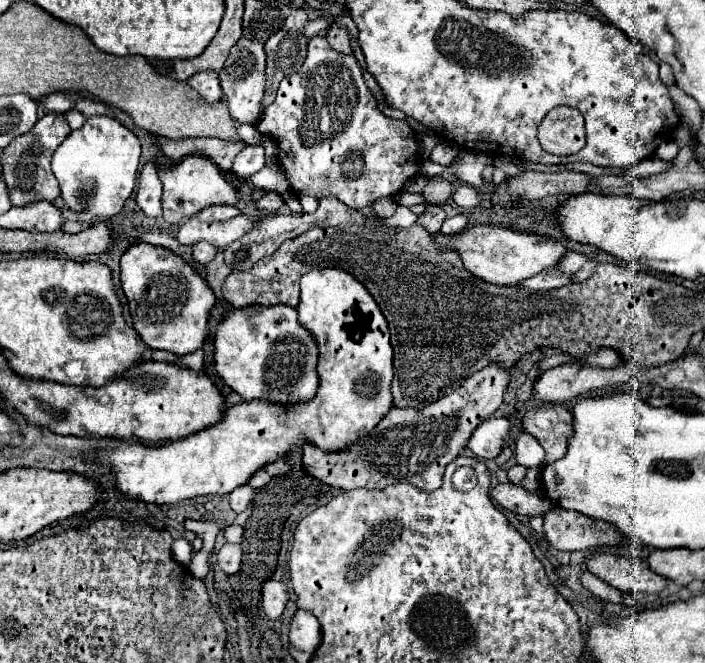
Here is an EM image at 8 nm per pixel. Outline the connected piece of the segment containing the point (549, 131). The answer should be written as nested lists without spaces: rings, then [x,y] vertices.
[[[553,108],[539,126],[539,142],[551,154],[575,154],[585,146],[585,122],[579,110]]]

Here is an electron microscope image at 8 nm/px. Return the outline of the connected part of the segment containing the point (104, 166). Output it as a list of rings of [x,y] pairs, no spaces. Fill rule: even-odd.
[[[93,116],[91,120],[83,124],[83,128],[73,130],[63,140],[63,144],[59,144],[51,160],[51,170],[59,182],[61,198],[65,200],[65,206],[79,214],[77,222],[93,224],[97,220],[109,220],[121,212],[125,200],[131,196],[135,188],[139,156],[141,156],[141,146],[139,146],[137,136],[131,130],[127,130],[119,120],[107,118],[107,116]]]

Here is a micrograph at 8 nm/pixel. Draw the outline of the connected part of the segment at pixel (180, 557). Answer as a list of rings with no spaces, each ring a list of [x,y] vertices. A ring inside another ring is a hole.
[[[183,538],[175,540],[175,542],[173,542],[173,558],[175,558],[177,562],[185,564],[185,568],[187,568],[189,562],[191,562],[191,544],[189,544],[187,540],[183,540]]]

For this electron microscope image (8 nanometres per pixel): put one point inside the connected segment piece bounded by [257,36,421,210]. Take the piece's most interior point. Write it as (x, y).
(332, 139)

